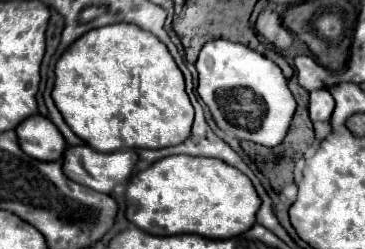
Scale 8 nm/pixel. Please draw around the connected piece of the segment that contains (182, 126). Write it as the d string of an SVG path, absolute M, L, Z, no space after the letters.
M111 24L75 40L55 66L53 100L69 128L95 150L177 146L191 134L193 106L169 50L135 24Z

